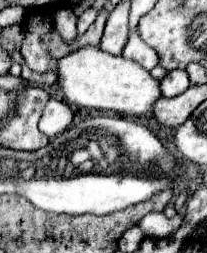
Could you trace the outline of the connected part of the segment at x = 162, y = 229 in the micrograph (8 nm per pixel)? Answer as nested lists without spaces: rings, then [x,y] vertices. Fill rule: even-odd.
[[[154,211],[148,213],[138,225],[146,237],[166,237],[172,231],[176,231],[182,225],[182,221],[184,221],[182,215],[174,215],[169,219],[163,212]]]

